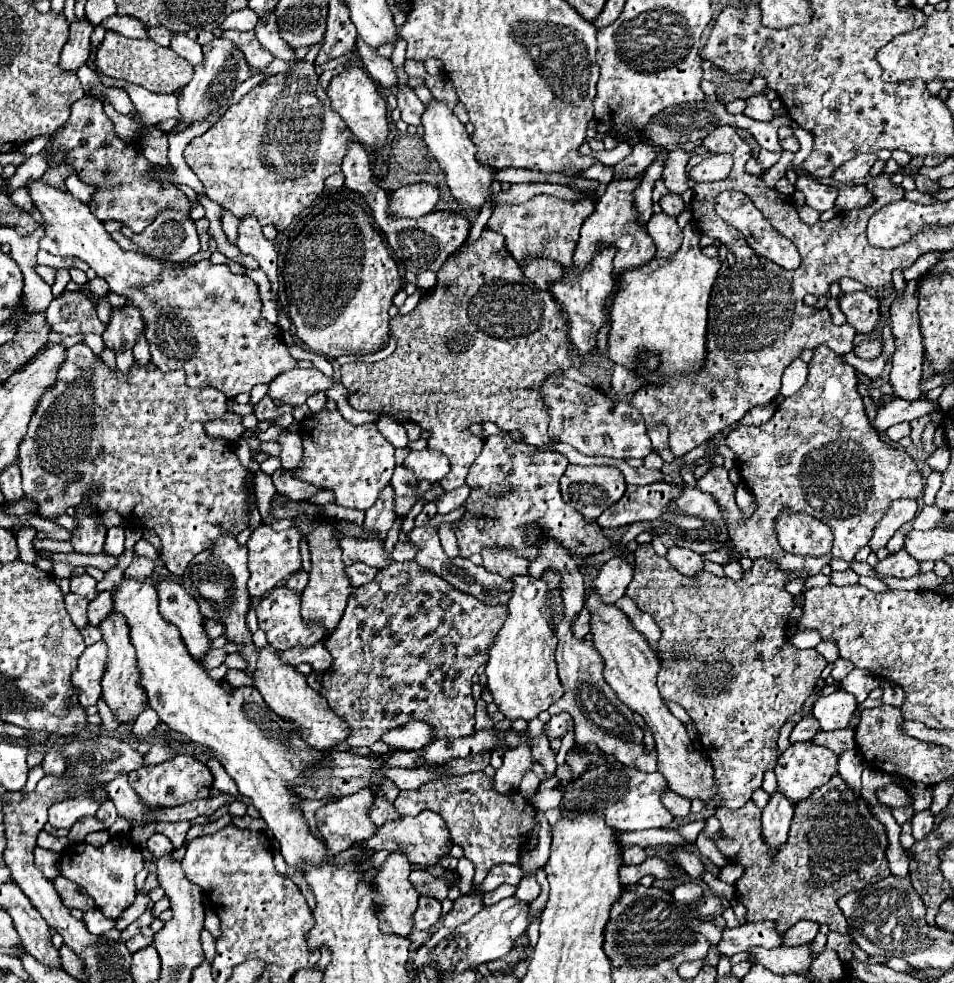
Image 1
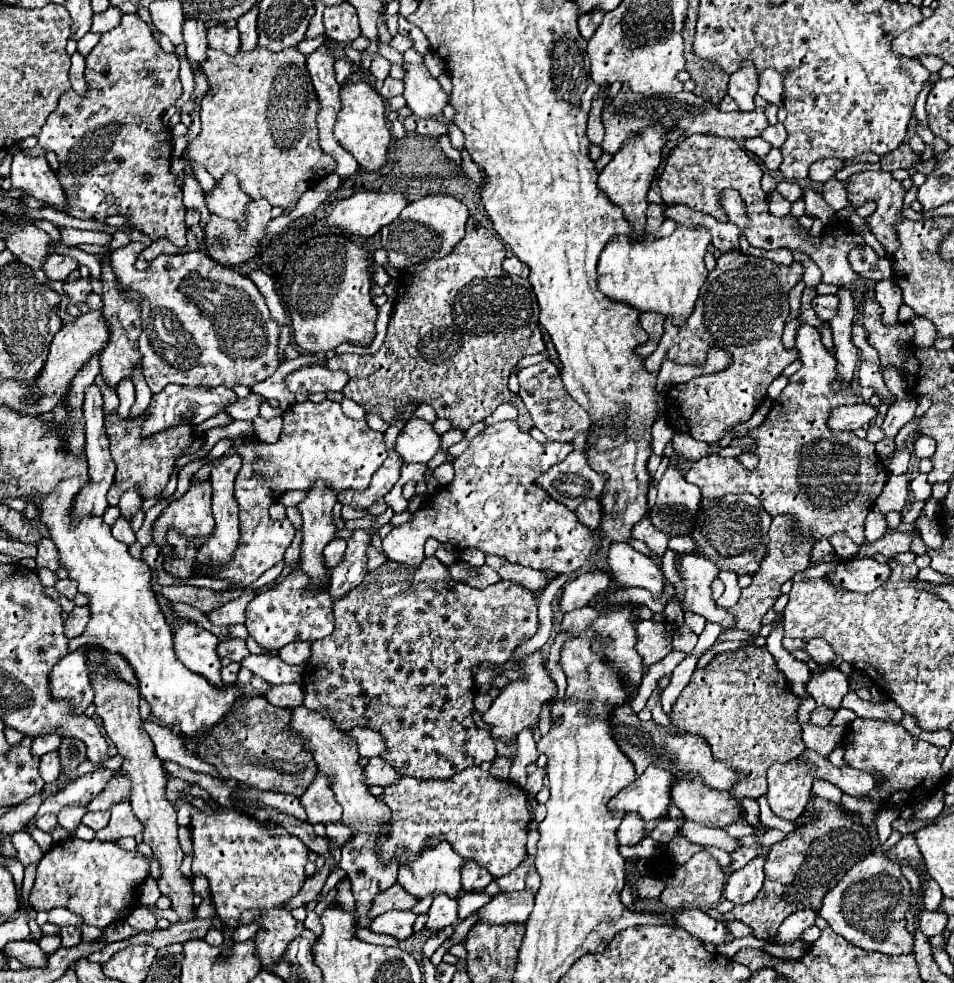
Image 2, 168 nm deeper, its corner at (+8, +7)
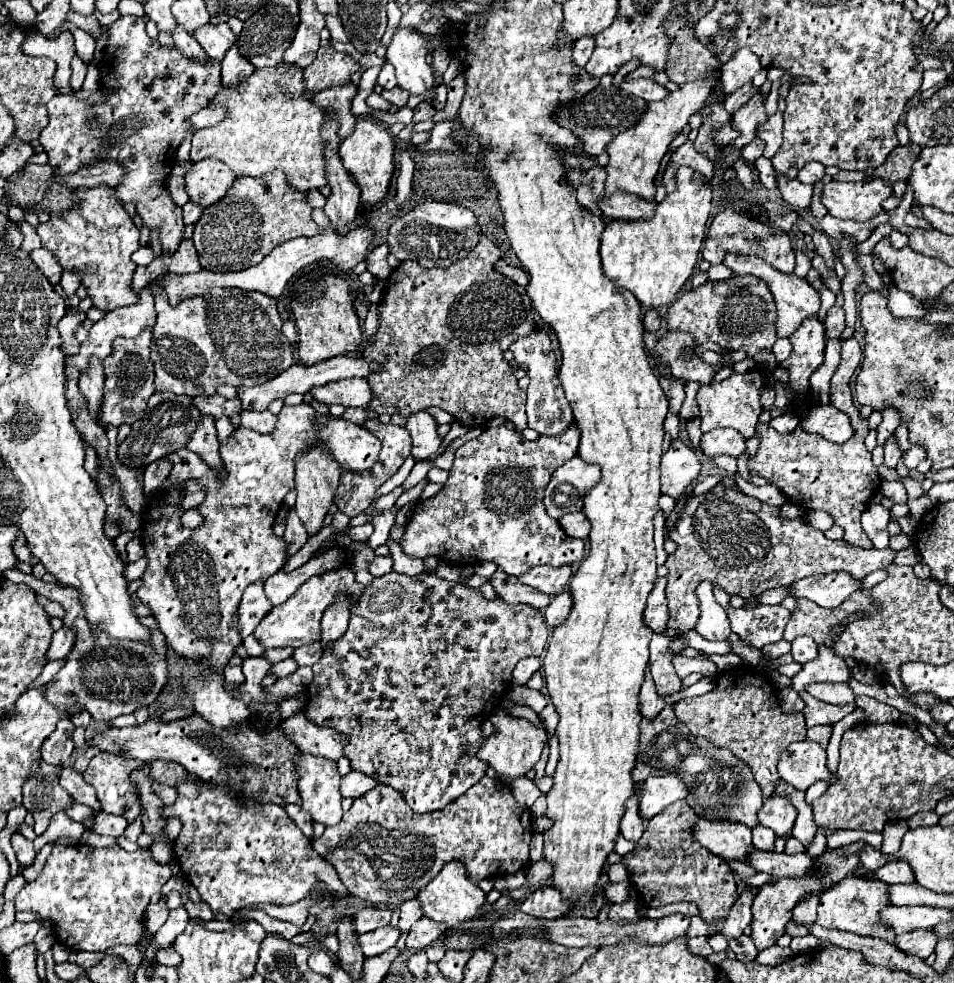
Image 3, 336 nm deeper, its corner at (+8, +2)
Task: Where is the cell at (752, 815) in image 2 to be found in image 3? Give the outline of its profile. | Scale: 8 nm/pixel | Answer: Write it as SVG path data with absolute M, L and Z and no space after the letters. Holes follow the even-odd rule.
M761 824L753 828L753 844L757 846L757 850L773 852L773 842L775 842L775 832L773 830L769 830Z

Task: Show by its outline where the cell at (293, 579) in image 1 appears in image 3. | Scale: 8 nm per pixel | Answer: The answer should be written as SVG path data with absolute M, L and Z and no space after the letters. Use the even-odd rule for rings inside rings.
M293 508L287 512L287 524L285 524L285 534L283 534L283 540L287 544L287 556L291 554L297 554L303 544L307 542L307 530L303 528L299 516L293 512Z

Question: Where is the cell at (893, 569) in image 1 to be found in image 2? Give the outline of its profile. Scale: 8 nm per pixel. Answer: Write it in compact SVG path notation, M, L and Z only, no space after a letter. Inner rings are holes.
M865 557L839 561L835 571L831 571L827 577L841 589L871 593L873 589L881 587L889 579L889 575L891 575L889 563L877 563L875 559Z

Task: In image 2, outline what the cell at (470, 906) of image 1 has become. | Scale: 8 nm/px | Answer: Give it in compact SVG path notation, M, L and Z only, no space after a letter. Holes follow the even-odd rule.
M437 895L431 903L429 909L429 919L425 923L425 927L435 929L435 931L443 931L445 927L453 925L459 917L457 917L457 899L449 899L449 895Z

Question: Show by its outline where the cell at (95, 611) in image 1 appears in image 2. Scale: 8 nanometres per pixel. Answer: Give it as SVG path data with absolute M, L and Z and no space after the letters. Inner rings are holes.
M89 605L75 607L75 609L69 613L69 617L65 619L65 635L67 635L69 639L79 637L79 635L85 631L87 623L89 623Z

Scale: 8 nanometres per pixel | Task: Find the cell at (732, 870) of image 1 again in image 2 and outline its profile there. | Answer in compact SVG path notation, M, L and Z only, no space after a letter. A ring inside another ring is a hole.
M756 845L753 847L737 847L735 851L731 851L731 865L729 871L739 871L743 865L747 865L753 857L757 855L767 855L770 850L768 846Z

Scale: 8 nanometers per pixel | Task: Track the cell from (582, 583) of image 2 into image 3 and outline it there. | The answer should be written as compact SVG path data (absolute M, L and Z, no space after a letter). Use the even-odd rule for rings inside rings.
M569 592L557 594L545 610L545 622L555 628L557 624L561 624L561 620L565 620L571 606L573 606L573 598L569 596Z

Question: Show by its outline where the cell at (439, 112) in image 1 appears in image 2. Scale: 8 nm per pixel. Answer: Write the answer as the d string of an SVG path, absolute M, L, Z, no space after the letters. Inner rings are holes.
M407 49L403 53L405 57L405 93L407 107L413 111L415 117L421 119L433 119L443 113L443 107L447 105L447 95L443 93L439 81L429 75L429 71L423 67L423 55L415 49Z

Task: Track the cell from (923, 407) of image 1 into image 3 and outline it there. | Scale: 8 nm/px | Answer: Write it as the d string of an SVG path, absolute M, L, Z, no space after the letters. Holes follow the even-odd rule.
M811 406L807 414L801 418L799 426L805 432L811 434L821 434L823 438L843 444L853 436L853 428L849 422L849 416L843 414L841 410L829 406Z

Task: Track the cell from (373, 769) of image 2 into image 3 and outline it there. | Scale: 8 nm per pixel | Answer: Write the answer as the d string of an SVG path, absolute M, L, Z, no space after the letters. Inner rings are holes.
M349 772L347 776L341 778L341 796L343 798L357 798L365 792L369 792L371 788L375 788L375 780L371 776L365 776L361 772Z

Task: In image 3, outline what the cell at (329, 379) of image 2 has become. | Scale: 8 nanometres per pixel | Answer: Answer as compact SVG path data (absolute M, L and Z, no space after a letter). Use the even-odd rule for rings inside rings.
M353 378L353 380L341 380L341 382L325 384L321 388L313 388L311 396L317 402L323 402L327 406L343 404L343 406L367 410L369 402L371 402L371 388L369 388L367 380Z

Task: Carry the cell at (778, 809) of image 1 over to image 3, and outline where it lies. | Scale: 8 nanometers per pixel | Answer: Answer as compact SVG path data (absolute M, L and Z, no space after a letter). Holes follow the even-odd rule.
M751 890L741 892L741 896L733 904L733 908L721 928L721 934L727 938L727 942L733 938L739 938L743 934L745 926L751 924L751 904L753 904L753 892Z

